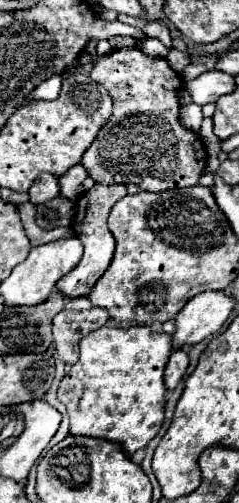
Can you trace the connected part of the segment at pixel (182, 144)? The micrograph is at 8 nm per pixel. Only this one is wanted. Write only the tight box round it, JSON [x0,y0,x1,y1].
[81,47,207,193]

